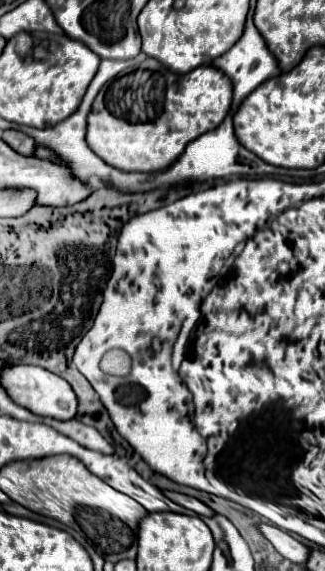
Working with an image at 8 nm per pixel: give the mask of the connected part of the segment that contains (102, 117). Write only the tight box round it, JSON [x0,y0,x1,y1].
[86,65,232,171]

